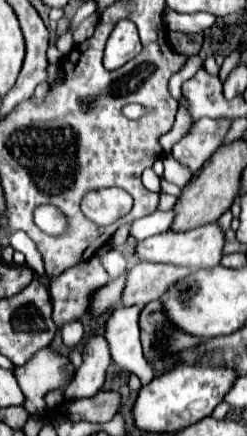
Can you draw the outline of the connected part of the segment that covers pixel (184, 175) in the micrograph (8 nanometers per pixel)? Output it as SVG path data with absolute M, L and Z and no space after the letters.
M164 153L162 161L164 161L164 179L168 179L170 183L176 183L178 187L188 185L188 181L192 179L192 173L188 171L188 167L178 163L170 153Z

